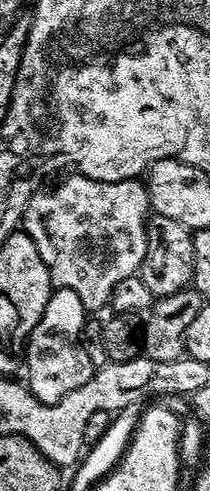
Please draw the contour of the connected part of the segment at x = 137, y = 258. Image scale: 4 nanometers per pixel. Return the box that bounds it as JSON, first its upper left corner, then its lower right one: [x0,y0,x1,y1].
[21,174,152,314]

